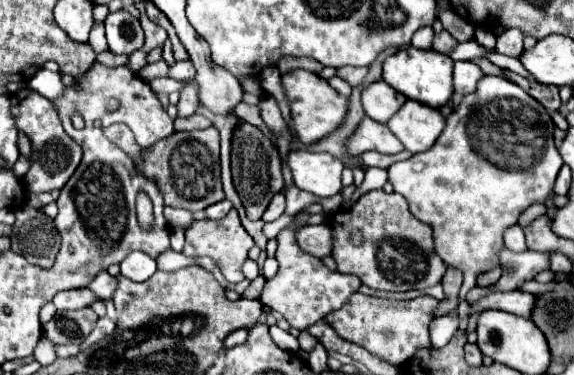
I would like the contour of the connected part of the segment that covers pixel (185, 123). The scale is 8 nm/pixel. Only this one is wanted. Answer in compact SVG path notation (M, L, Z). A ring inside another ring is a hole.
M192 114L188 118L176 118L174 120L176 132L182 132L182 130L186 130L186 132L204 130L204 128L210 128L210 126L212 126L212 122L208 118L204 118L204 116L200 116L200 114Z

